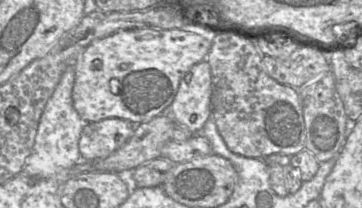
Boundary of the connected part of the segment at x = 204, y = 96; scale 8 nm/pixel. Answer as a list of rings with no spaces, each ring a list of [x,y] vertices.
[[[206,60],[195,64],[187,72],[178,87],[177,94],[169,107],[172,119],[188,128],[190,132],[202,132],[211,117],[212,77]]]

